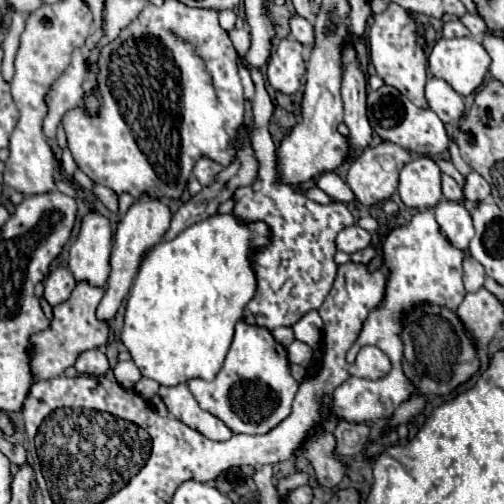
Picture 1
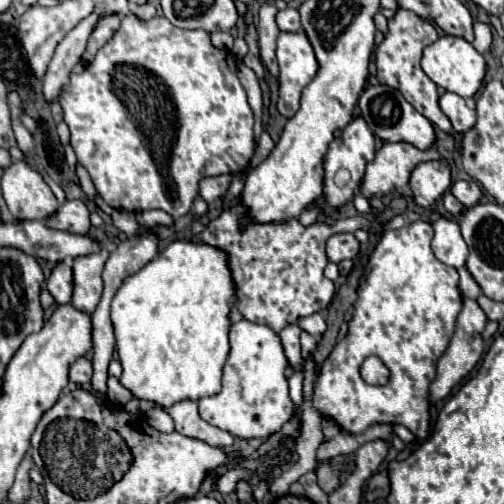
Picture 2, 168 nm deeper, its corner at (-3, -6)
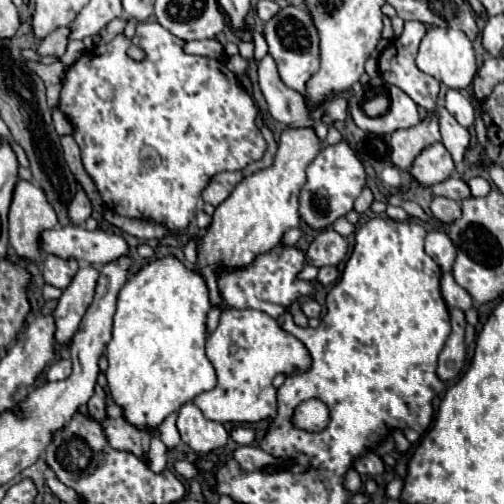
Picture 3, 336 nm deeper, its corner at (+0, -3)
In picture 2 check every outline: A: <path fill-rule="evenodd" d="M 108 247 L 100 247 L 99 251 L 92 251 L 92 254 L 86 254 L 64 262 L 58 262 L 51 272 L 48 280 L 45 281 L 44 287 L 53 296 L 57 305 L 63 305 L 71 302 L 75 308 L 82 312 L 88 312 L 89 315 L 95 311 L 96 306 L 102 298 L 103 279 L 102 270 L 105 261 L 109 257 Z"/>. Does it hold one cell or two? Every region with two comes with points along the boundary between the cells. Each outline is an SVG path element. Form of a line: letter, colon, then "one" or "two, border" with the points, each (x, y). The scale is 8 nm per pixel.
A: two, border (71, 260), (73, 281), (71, 301)

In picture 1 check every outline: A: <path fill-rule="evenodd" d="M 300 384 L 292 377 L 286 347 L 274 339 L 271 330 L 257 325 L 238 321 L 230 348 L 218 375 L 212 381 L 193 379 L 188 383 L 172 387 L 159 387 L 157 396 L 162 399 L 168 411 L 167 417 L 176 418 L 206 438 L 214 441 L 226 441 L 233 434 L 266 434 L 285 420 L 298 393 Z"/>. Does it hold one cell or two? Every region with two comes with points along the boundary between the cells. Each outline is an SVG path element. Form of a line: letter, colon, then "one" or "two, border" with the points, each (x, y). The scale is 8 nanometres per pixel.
A: two, border (187, 383), (187, 388), (195, 401), (202, 408), (215, 415), (233, 433)

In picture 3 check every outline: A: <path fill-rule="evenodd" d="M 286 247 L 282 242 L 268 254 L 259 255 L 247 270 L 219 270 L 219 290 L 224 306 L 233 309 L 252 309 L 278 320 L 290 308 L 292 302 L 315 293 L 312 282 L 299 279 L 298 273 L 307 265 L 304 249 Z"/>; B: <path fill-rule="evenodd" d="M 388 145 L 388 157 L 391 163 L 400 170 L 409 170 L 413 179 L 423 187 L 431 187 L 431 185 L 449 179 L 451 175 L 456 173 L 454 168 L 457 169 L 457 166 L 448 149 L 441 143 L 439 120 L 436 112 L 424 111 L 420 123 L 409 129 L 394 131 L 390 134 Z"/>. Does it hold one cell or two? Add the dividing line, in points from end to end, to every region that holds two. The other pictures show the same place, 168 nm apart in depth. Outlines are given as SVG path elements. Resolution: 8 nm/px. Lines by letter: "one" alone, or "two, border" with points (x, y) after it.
A: one
B: two, border (440, 141), (437, 140), (428, 144), (413, 159), (409, 170)

